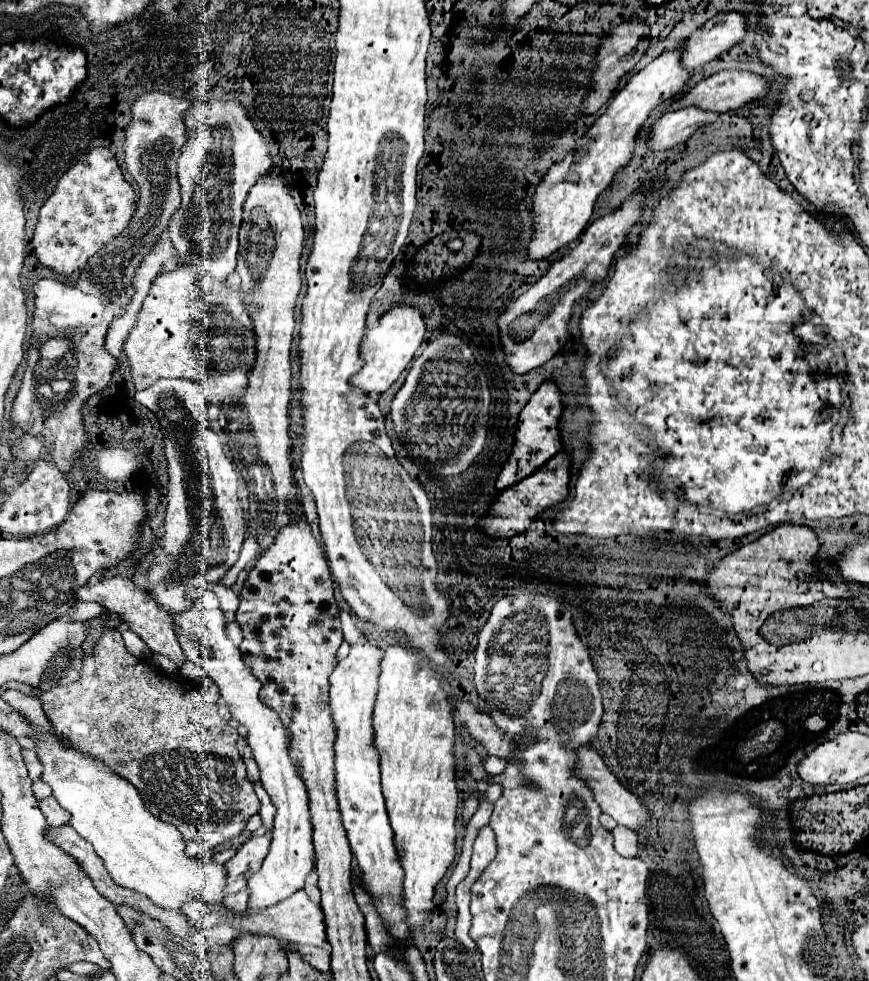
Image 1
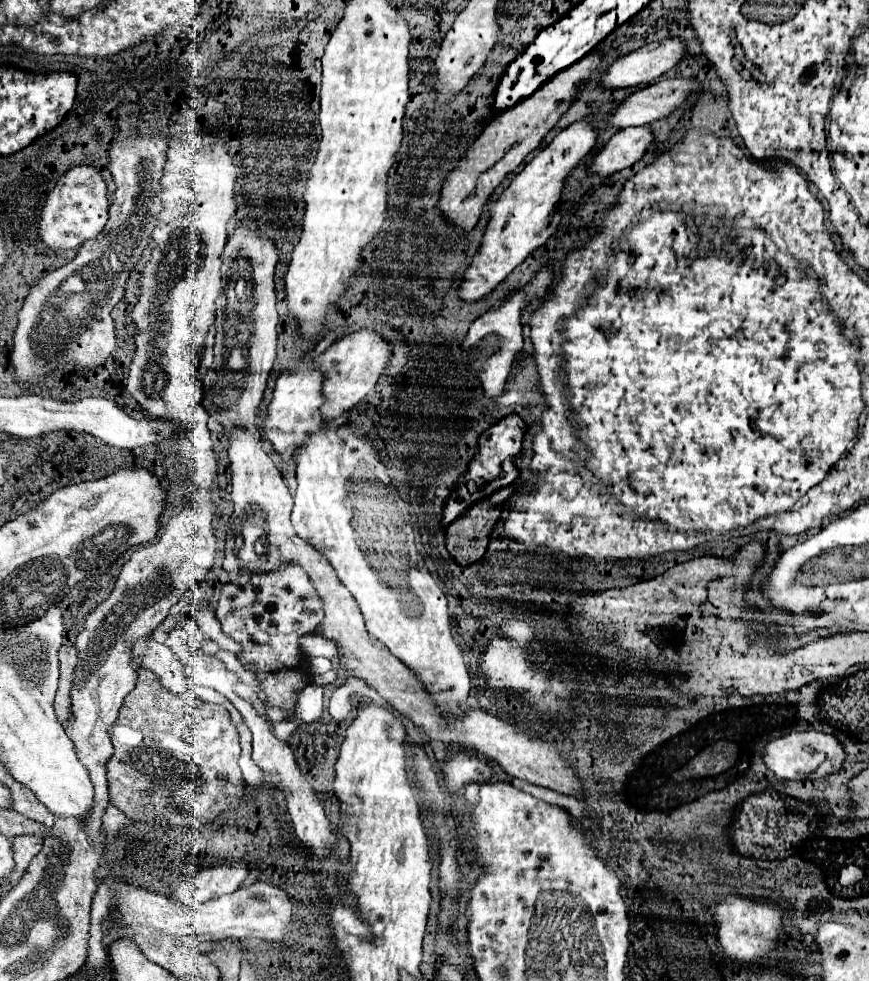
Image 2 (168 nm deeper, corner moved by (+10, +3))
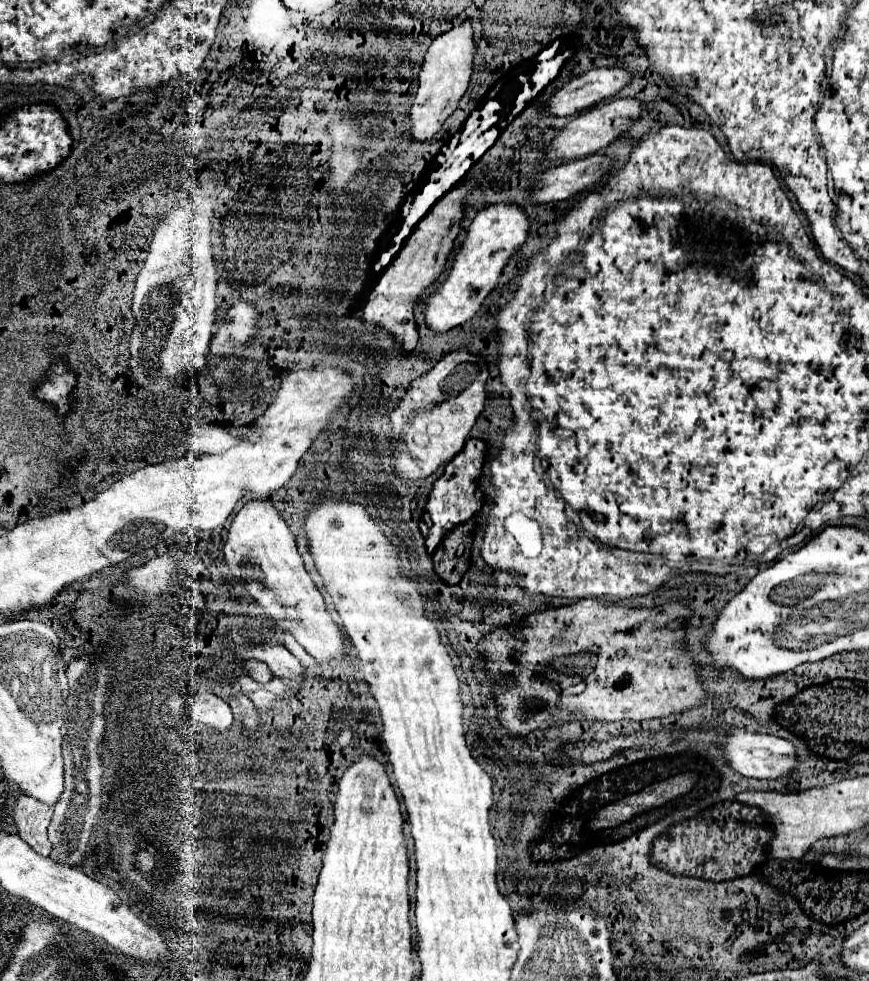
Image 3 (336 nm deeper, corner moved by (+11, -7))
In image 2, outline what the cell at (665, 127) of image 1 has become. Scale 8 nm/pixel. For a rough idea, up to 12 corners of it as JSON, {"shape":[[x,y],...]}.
{"shape":[[651,125],[625,127],[595,155],[607,177],[633,167],[655,143]]}

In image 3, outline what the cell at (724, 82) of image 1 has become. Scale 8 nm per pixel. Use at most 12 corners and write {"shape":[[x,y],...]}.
{"shape":[[636,99],[598,103],[566,123],[542,163],[608,147],[636,121]]}

